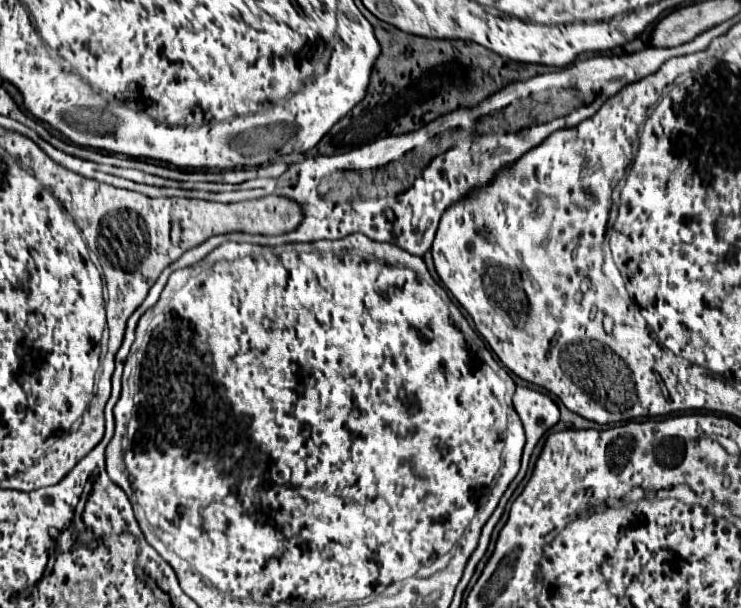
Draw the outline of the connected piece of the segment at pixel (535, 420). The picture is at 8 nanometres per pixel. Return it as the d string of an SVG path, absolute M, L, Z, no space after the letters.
M526 385L516 387L514 409L518 411L524 431L526 431L526 447L524 447L524 455L522 455L522 467L520 467L518 477L514 479L514 483L518 485L528 469L528 459L530 459L536 443L552 425L558 423L560 411L548 393L542 393L542 391L526 387Z

